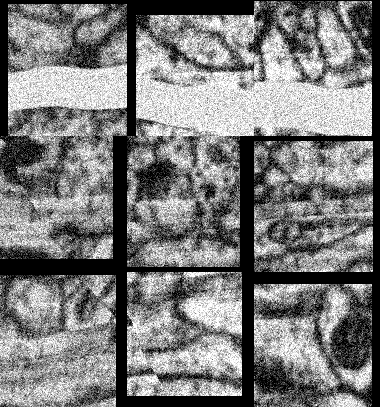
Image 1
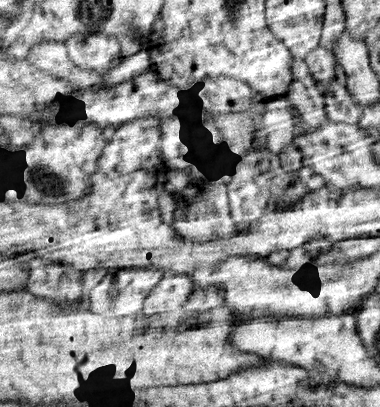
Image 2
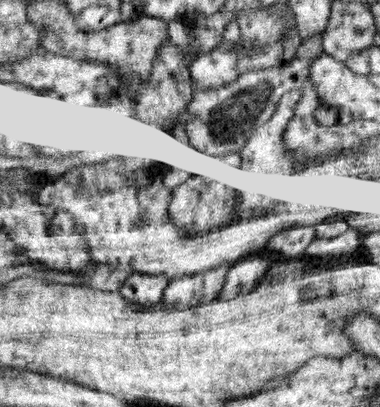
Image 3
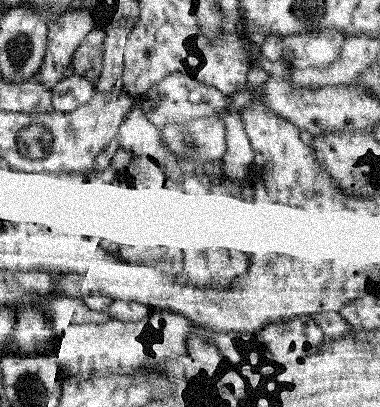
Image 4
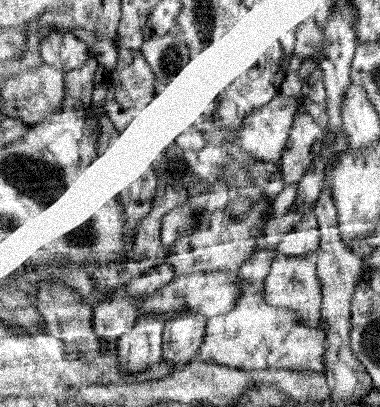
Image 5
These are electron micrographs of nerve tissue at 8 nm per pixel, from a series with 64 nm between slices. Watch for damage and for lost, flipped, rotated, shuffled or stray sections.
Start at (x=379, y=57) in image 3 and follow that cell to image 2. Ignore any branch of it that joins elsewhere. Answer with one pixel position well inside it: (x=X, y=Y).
(x=342, y=107)

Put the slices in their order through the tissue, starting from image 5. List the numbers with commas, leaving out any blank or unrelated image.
5, 1, 2, 4, 3

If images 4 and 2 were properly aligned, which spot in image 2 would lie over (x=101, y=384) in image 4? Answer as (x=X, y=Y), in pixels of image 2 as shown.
(x=318, y=328)

